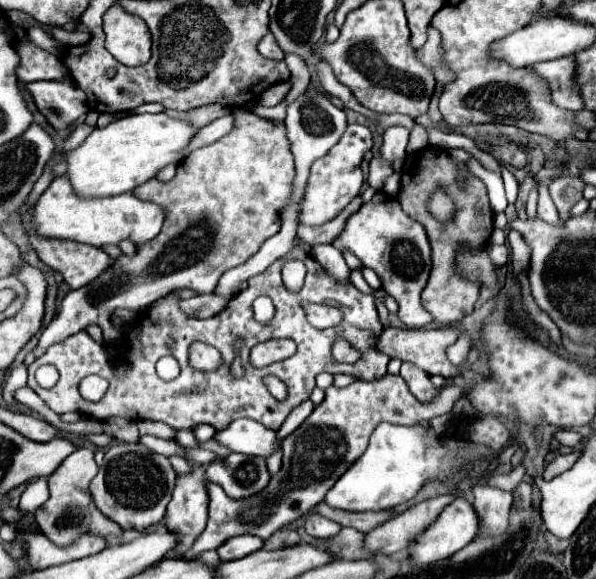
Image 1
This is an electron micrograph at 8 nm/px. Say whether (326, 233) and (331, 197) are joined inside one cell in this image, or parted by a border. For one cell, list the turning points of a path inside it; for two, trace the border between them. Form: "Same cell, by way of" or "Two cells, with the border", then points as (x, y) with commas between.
Two cells, with the border (300, 224), (321, 226), (336, 218), (347, 205), (350, 205), (350, 202), (354, 201), (354, 198), (360, 195)

